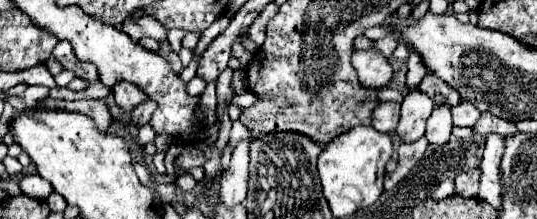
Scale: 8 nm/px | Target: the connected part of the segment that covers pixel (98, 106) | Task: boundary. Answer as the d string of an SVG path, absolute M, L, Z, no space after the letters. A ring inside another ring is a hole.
M47 98L43 102L39 102L41 106L47 108L61 108L61 110L71 110L71 112L83 112L87 116L91 116L97 124L97 128L101 128L103 132L107 132L109 122L111 122L111 112L105 106L103 100L81 100L81 102L65 102L65 100L53 100Z

